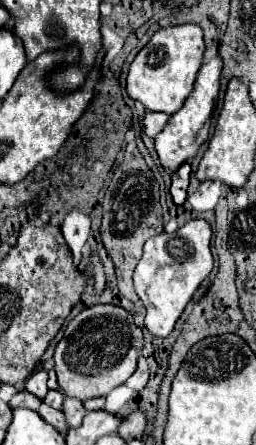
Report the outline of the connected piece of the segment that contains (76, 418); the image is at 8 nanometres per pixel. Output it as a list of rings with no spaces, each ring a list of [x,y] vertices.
[[[65,398],[63,402],[63,414],[65,414],[65,420],[67,420],[67,426],[69,428],[77,428],[83,420],[83,416],[87,414],[87,410],[83,408],[81,400],[75,400],[75,398]]]

